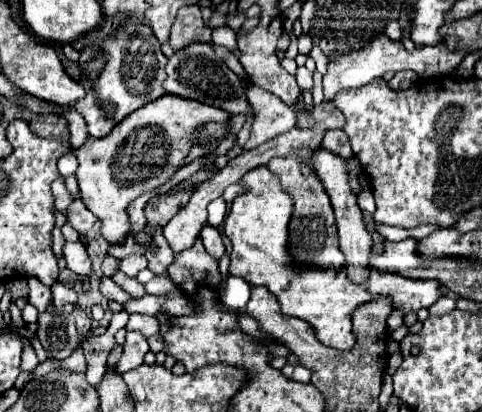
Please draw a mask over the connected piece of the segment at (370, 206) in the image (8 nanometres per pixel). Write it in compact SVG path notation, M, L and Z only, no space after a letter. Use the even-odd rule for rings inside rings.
M363 187L358 196L358 205L361 210L373 214L376 210L376 205L371 189Z

